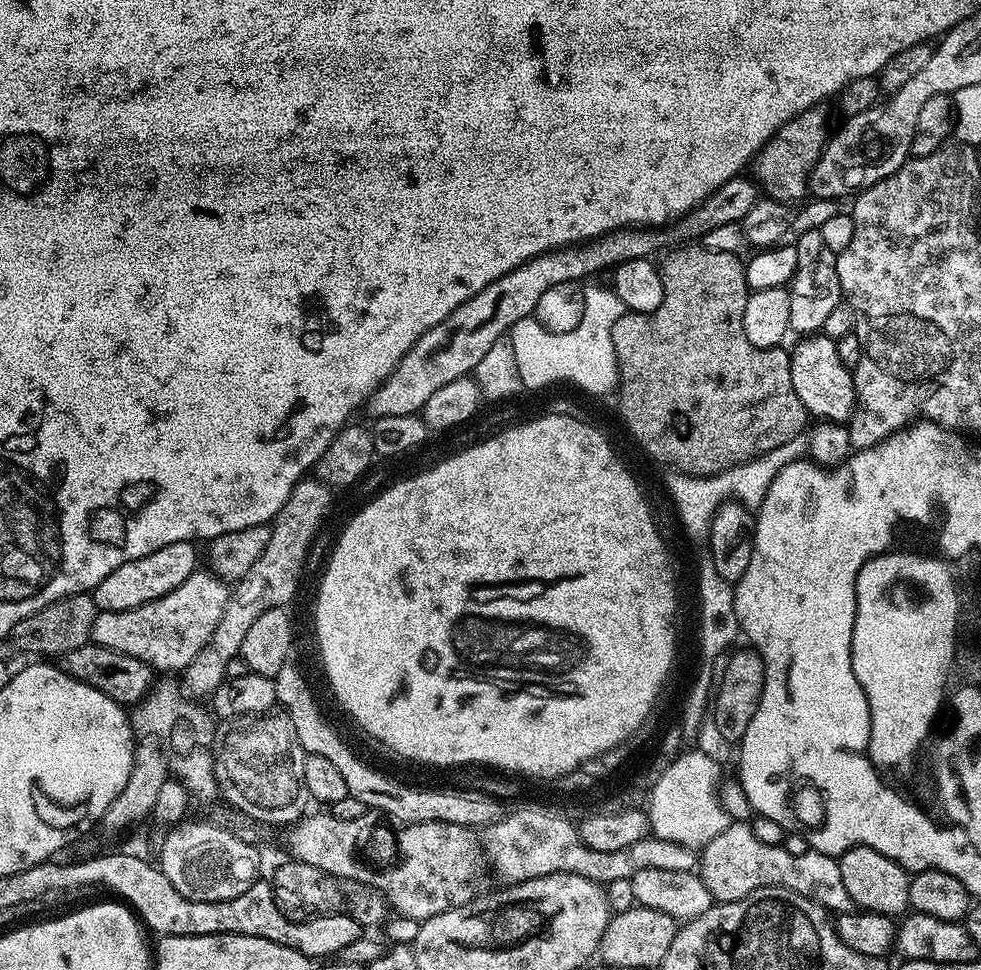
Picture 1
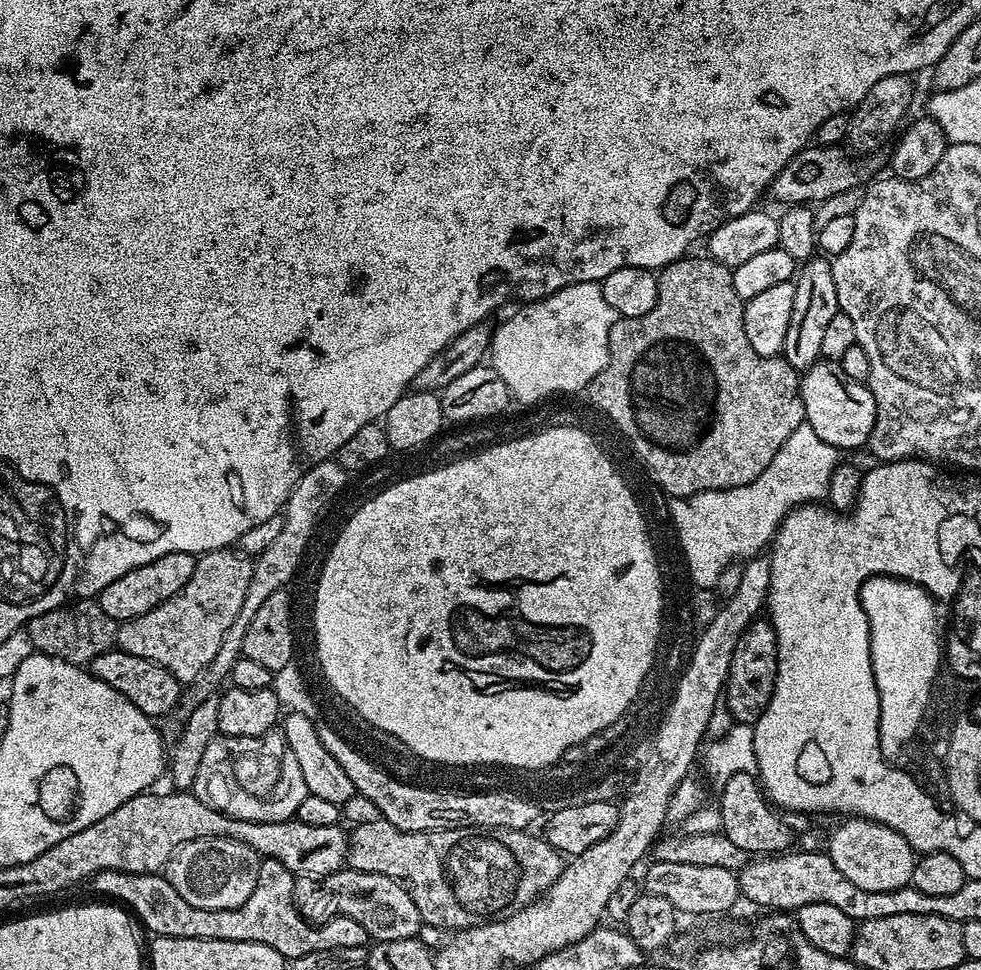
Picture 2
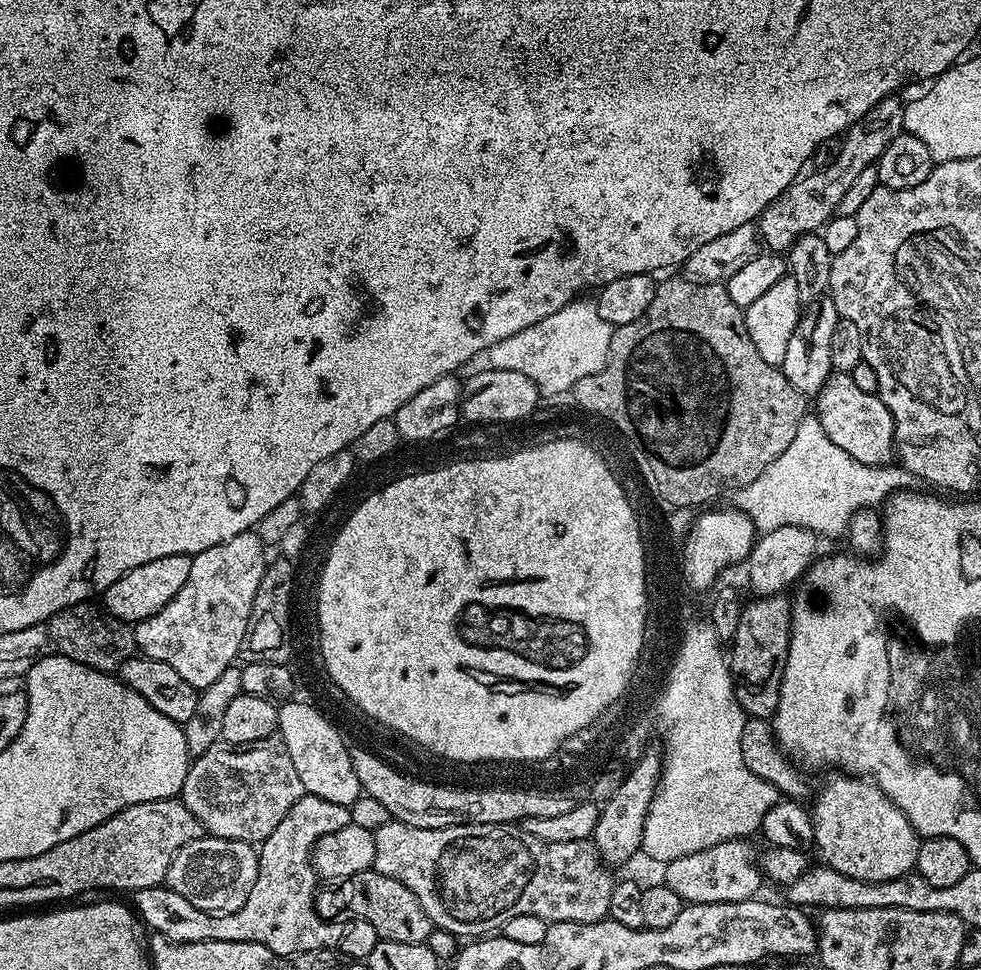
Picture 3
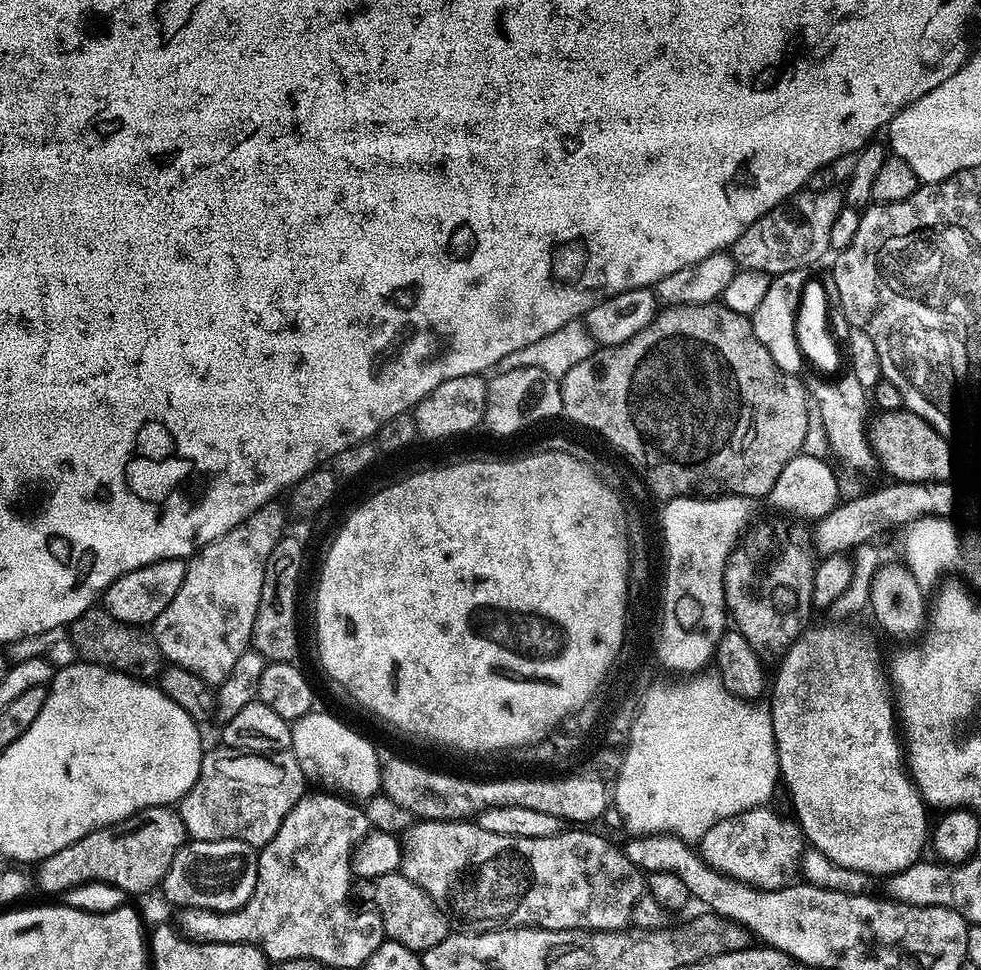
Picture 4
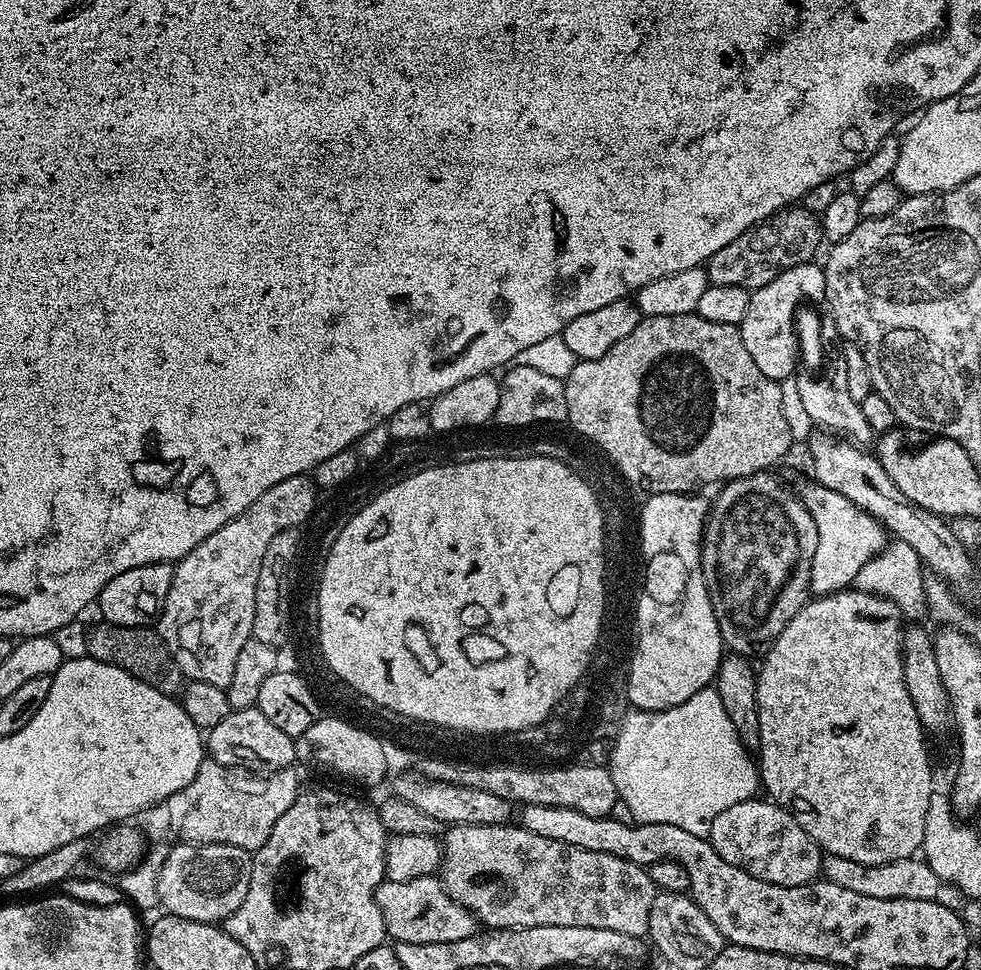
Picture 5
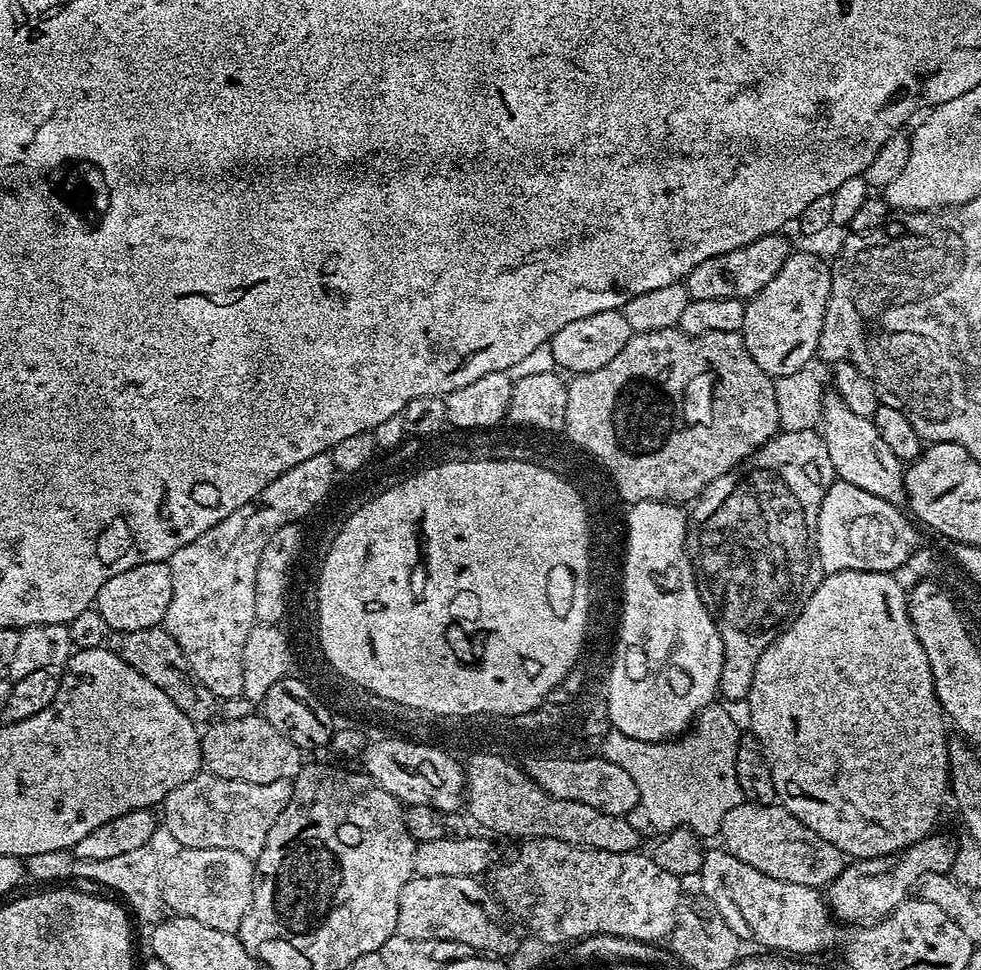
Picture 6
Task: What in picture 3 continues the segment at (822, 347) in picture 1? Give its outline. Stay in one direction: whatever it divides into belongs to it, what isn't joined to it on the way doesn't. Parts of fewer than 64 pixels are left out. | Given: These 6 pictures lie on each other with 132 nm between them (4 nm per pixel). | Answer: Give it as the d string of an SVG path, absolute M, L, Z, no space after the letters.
M833 371L821 386L820 392L814 396L814 402L814 415L820 420L826 437L830 438L835 446L846 451L858 462L872 467L893 463L896 447L894 422L890 410L880 401L879 395L858 390L849 373Z

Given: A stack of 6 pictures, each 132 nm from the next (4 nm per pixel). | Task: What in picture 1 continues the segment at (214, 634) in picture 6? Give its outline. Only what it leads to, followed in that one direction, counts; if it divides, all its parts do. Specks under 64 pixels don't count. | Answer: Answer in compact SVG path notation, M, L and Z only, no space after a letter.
M211 570L194 571L190 574L190 578L186 578L186 582L182 582L182 586L178 586L178 590L170 590L170 594L154 602L146 602L134 610L97 611L91 643L106 646L110 650L118 650L118 654L130 654L152 665L153 669L160 671L161 668L164 672L179 673L186 666L190 666L190 662L194 662L194 657L198 655L198 650L202 650L202 646L210 642L210 634L214 634L214 629L218 627L218 621L222 619L222 610L226 610L229 591L229 585L215 572Z

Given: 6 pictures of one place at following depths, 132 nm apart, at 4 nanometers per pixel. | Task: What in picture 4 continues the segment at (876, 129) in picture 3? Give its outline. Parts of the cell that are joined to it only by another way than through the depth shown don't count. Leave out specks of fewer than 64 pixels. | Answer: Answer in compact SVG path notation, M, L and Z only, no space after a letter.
M833 186L817 192L801 190L794 198L776 204L762 218L758 218L734 241L730 255L741 269L753 268L767 272L769 277L790 270L807 269L808 264L820 260L829 251L830 229L840 210L845 207L844 193Z

